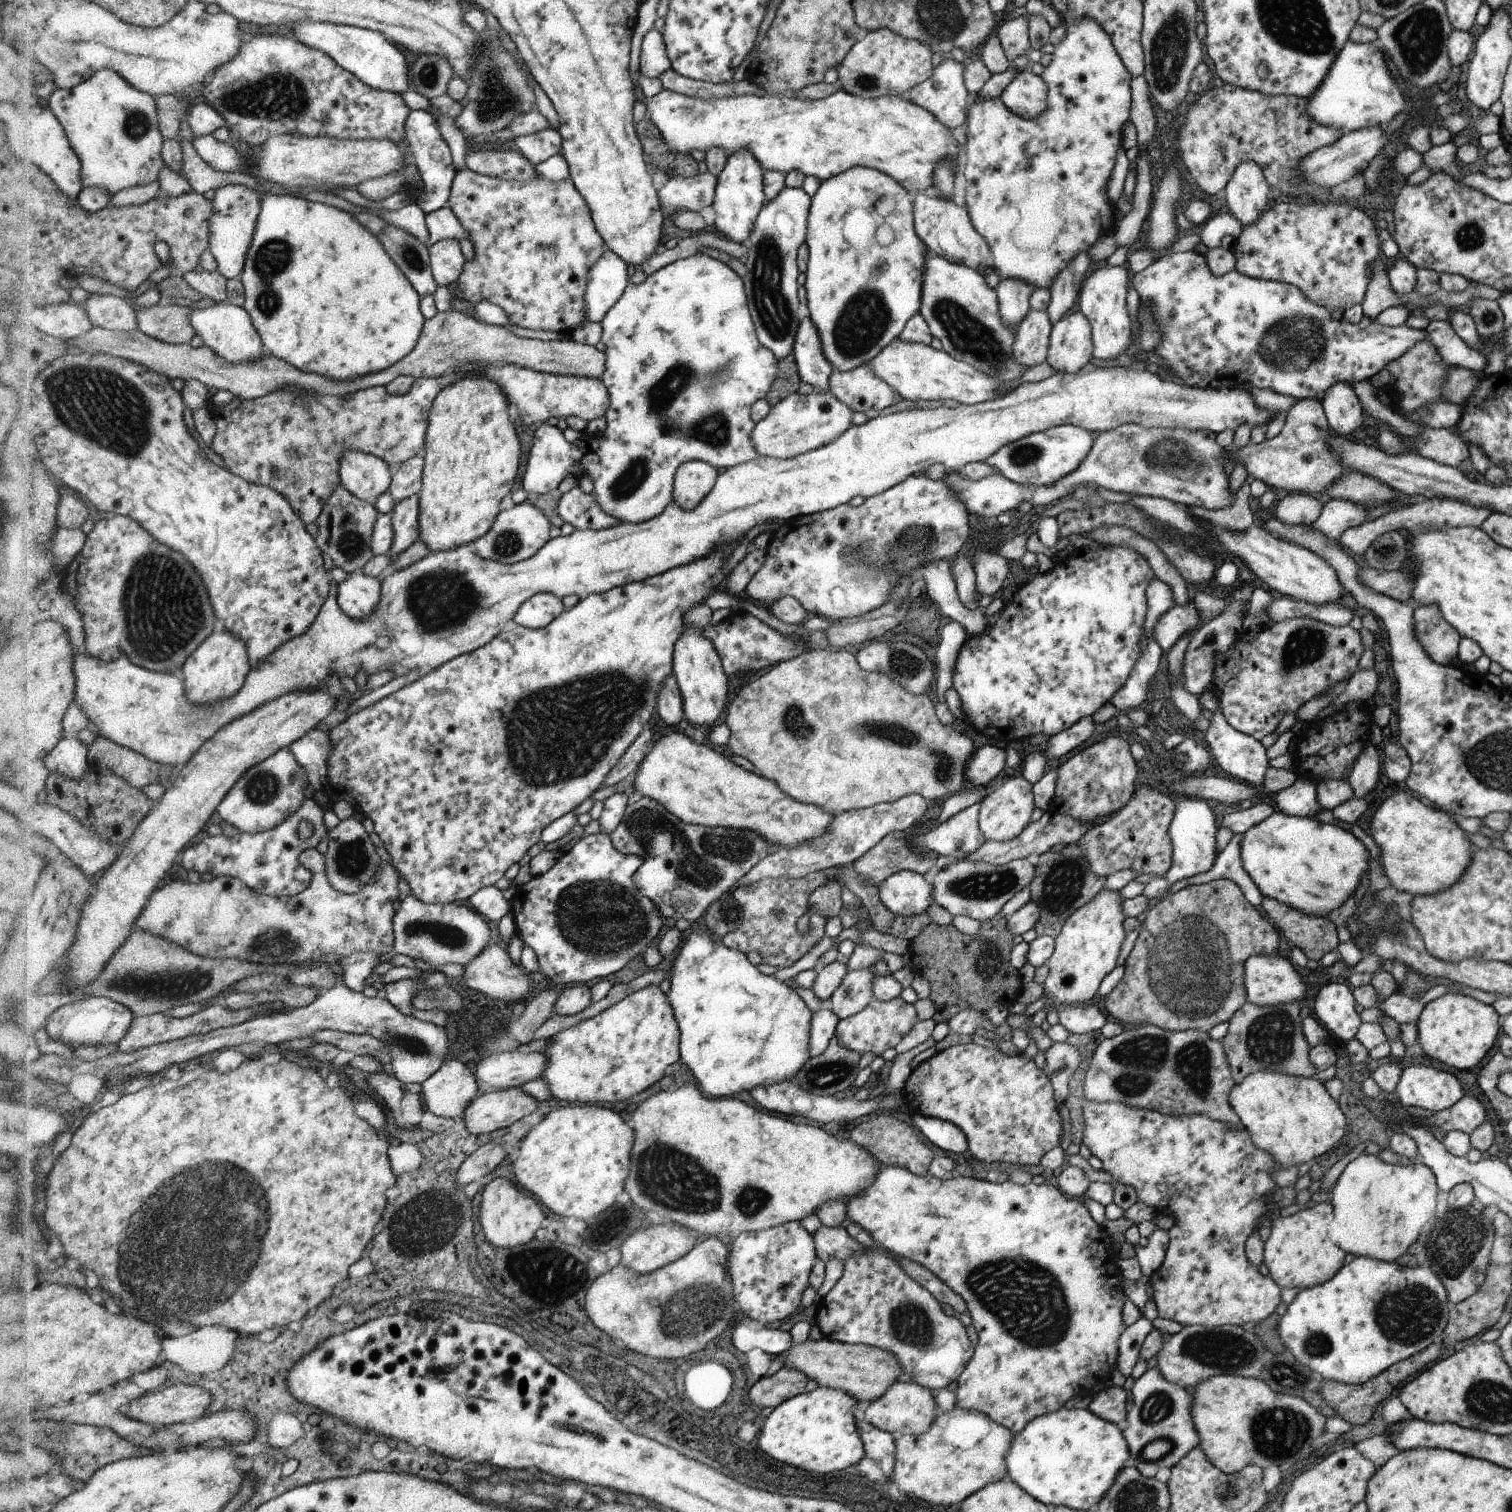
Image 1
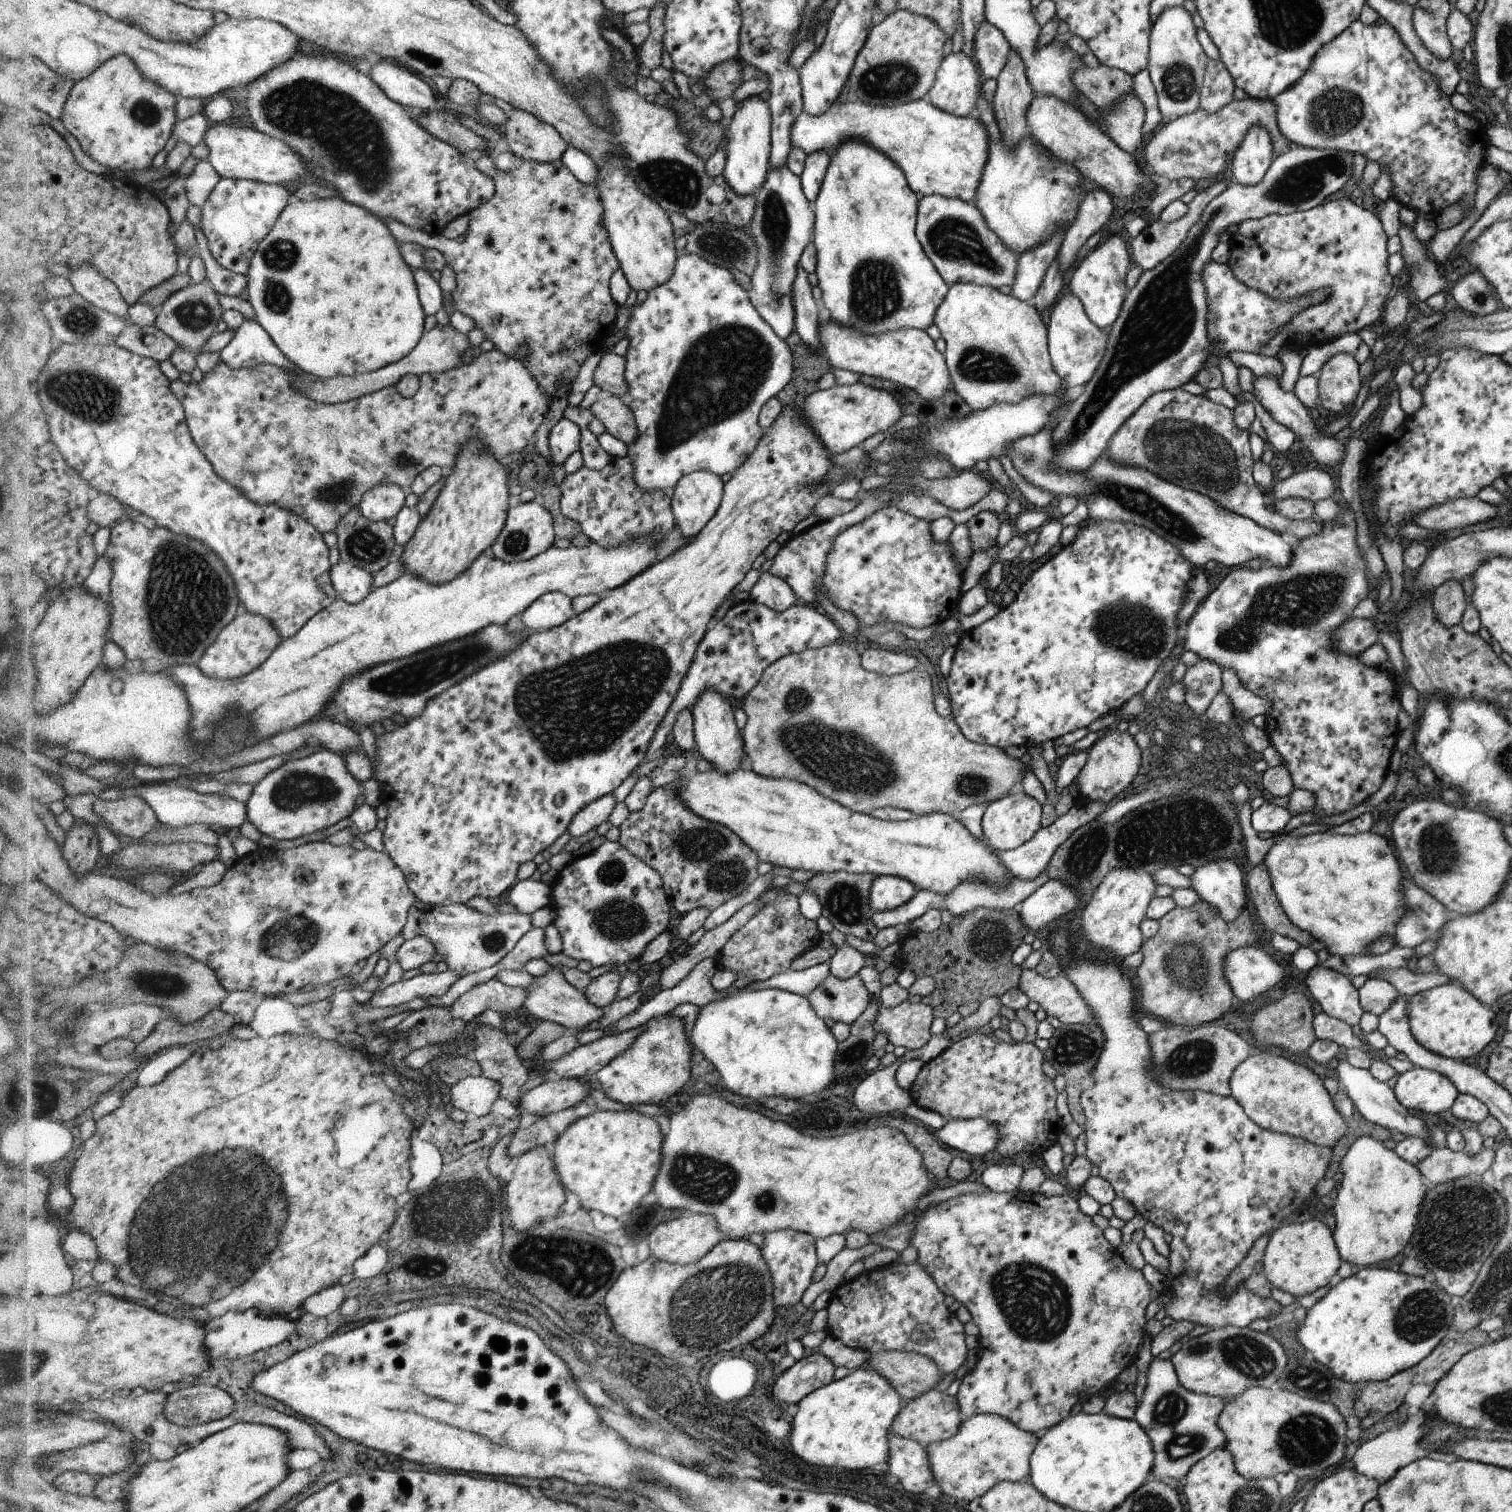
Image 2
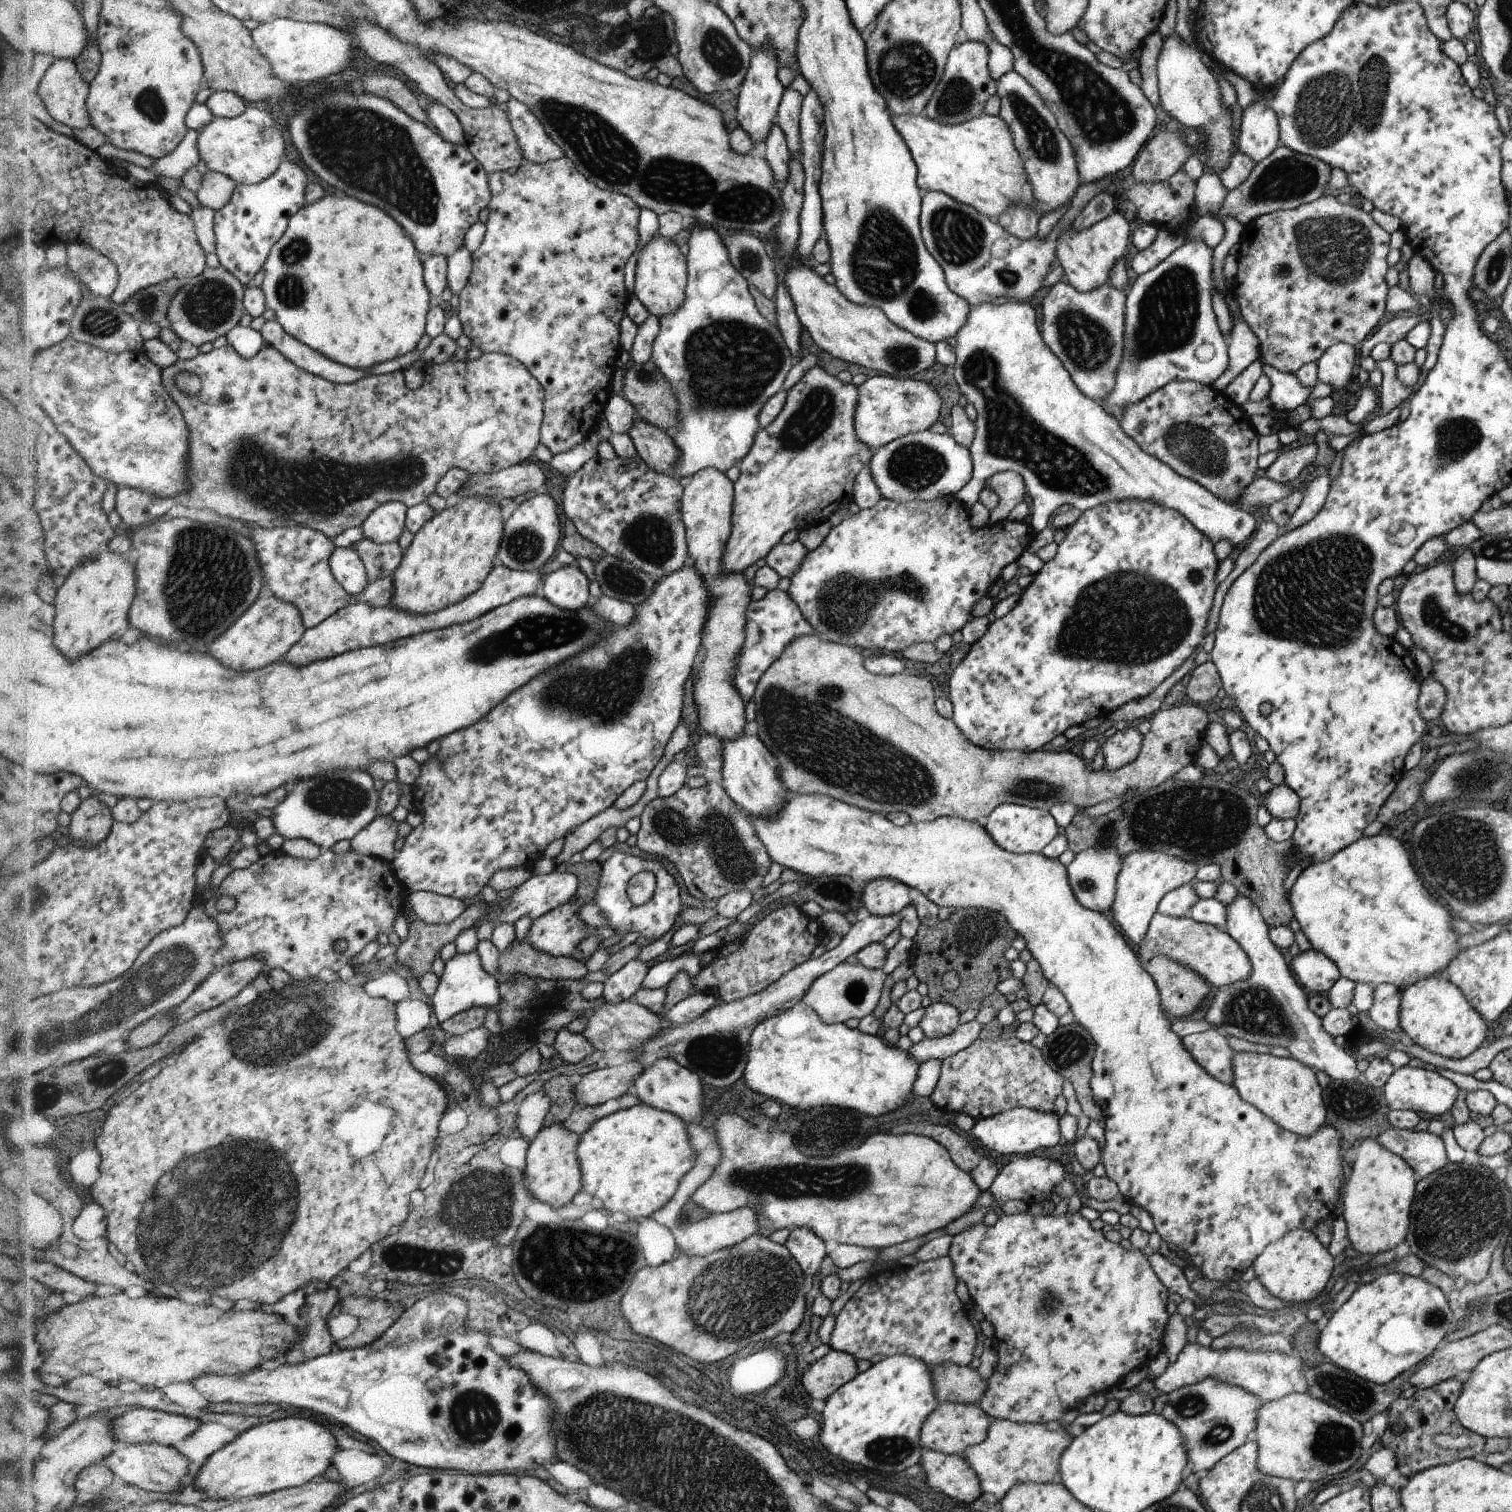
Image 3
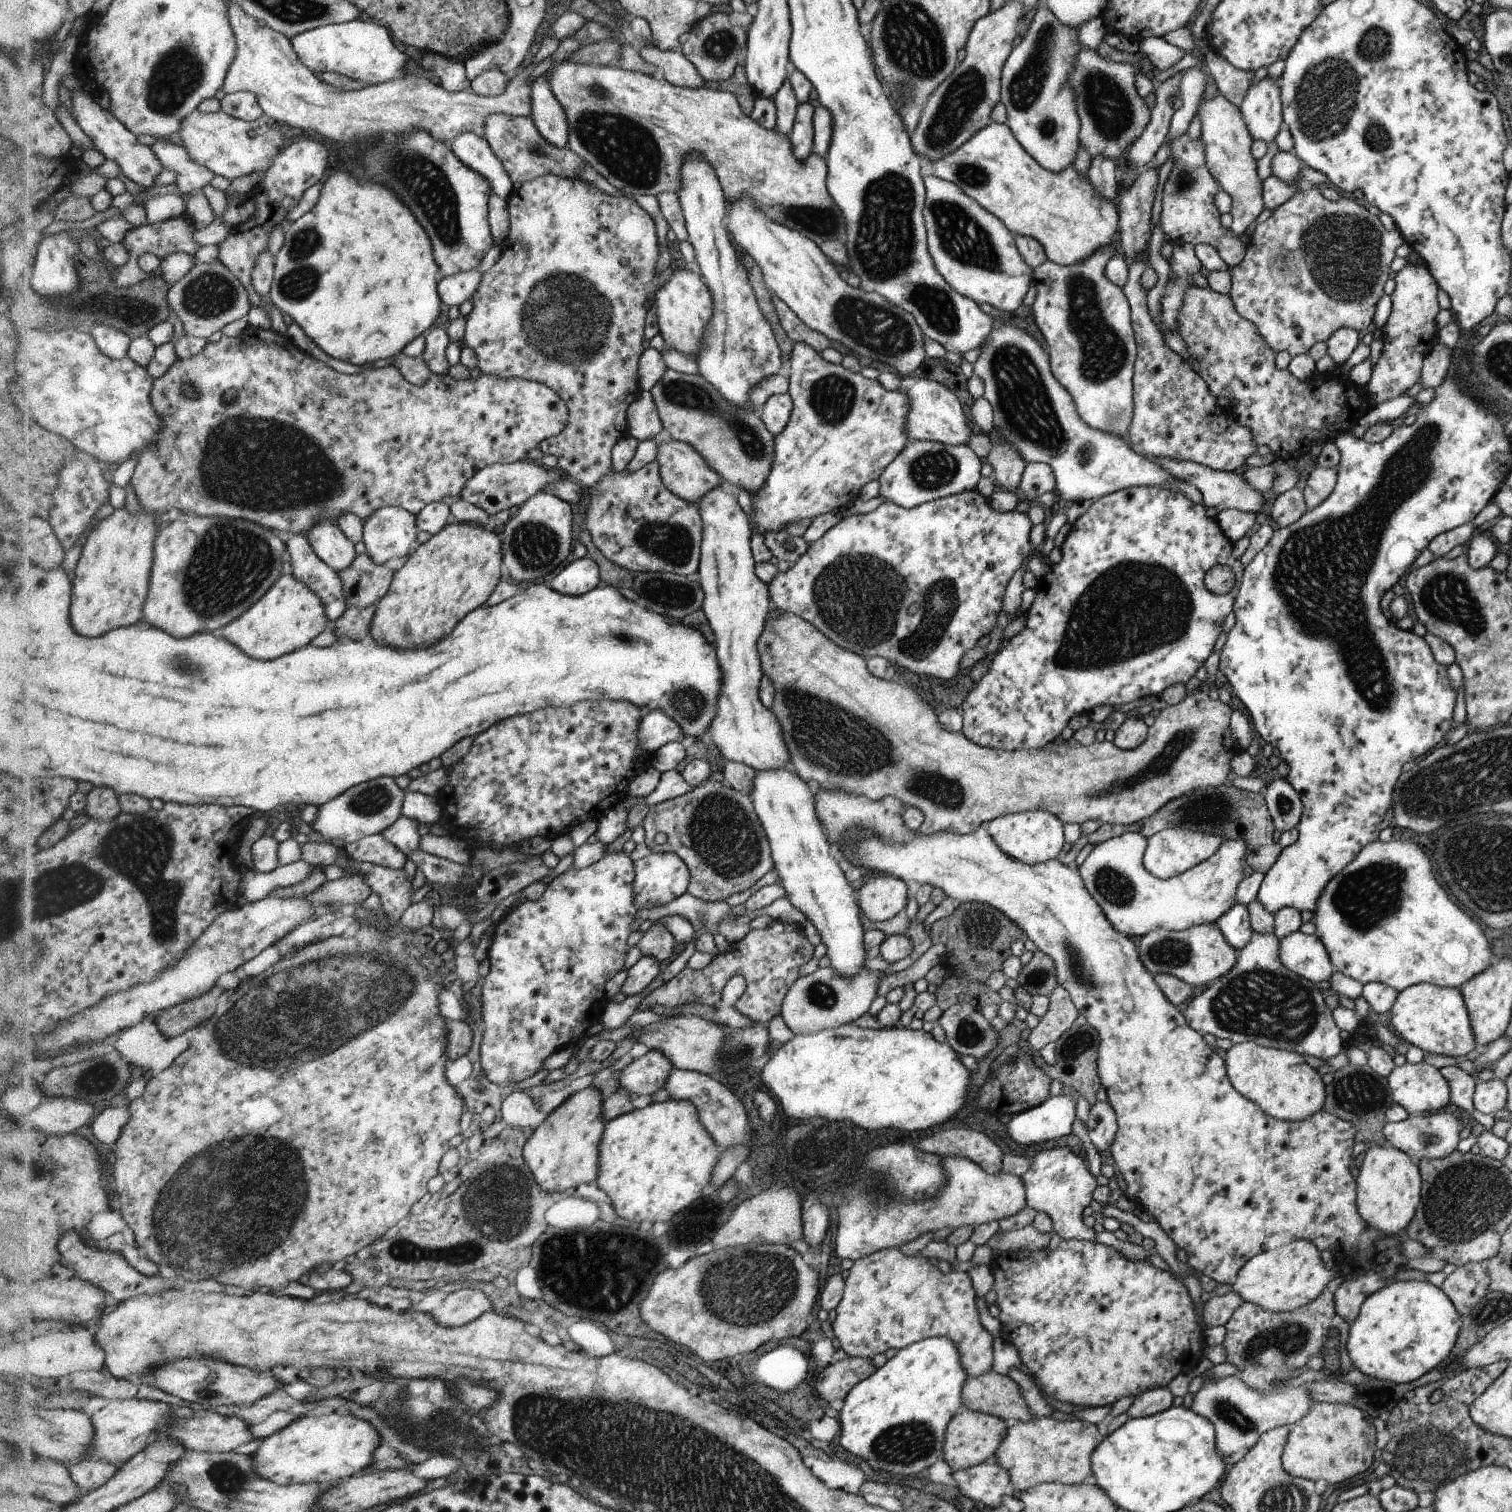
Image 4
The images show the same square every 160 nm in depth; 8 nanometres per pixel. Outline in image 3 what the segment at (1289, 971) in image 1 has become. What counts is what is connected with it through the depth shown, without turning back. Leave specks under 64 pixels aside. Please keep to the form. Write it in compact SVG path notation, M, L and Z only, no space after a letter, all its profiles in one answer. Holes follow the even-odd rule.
M1157 913L1139 945L1139 953L1144 962L1152 961L1156 957L1169 957L1198 973L1211 987L1220 988L1241 981L1251 973L1248 955L1226 930L1208 923L1196 922L1190 916L1174 918Z

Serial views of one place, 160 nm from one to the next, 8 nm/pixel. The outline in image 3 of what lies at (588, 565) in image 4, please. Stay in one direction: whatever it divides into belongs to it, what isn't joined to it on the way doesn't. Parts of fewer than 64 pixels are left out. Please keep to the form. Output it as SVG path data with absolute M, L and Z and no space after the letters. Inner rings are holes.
M564 565L544 578L544 597L563 609L578 610L588 602L588 578L578 565Z

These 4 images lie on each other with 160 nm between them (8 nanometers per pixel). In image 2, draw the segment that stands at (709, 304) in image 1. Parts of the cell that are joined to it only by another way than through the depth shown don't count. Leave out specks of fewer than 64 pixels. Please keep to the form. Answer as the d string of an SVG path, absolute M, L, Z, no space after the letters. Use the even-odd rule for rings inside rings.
M682 253L677 266L675 267L673 278L670 281L666 281L664 285L657 286L656 289L652 289L650 292L648 292L648 298L645 300L642 306L638 306L635 302L632 302L633 300L634 298L632 298L630 302L624 304L622 307L622 310L618 314L618 318L615 321L615 330L619 330L620 334L622 334L624 338L630 338L630 348L628 350L628 355L624 357L625 361L627 362L625 368L625 377L627 380L626 384L629 386L629 391L625 395L626 398L624 400L626 401L626 404L628 404L628 406L633 410L635 419L637 420L639 438L634 445L626 445L627 452L625 456L630 457L633 465L635 466L633 477L635 478L637 485L641 489L646 489L647 491L660 489L665 490L666 492L672 492L674 489L676 489L676 486L678 486L682 478L685 478L690 473L696 471L710 471L717 475L732 474L734 470L740 469L741 466L745 464L746 460L752 456L754 449L757 448L757 446L760 444L761 438L764 436L762 434L762 427L759 423L759 414L762 406L764 406L764 404L766 404L770 398L776 397L776 394L778 394L786 386L786 384L788 384L790 378L792 378L793 356L790 347L787 345L787 342L784 339L779 338L779 336L775 333L775 330L761 317L761 314L757 311L756 307L752 303L750 294L742 286L740 286L740 284L738 284L736 279L734 279L732 272L726 270L725 267L718 267L715 263L711 263L705 258L702 258L702 255ZM563 418L552 427L548 440L555 466L563 464L570 454L580 449L581 428L573 421Z

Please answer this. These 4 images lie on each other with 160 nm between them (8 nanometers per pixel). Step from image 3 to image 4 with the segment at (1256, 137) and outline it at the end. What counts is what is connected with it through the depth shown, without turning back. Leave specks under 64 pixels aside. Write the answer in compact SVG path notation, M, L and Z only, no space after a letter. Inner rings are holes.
M1266 75L1252 83L1239 106L1253 140L1268 143L1280 132L1283 121L1280 80Z

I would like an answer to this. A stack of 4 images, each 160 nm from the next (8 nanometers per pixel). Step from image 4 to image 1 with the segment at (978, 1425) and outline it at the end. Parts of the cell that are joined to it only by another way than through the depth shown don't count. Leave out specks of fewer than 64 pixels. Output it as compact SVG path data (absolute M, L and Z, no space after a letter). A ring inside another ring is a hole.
M897 1381L882 1397L870 1403L864 1418L880 1430L895 1436L921 1435L931 1429L938 1413L936 1398L930 1393L929 1387L915 1382Z

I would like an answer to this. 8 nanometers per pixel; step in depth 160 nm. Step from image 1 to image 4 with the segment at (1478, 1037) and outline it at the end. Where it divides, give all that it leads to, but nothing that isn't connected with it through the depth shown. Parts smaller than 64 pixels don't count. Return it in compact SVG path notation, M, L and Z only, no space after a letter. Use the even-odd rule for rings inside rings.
M1418 983L1401 991L1390 1011L1394 1033L1405 1043L1418 1046L1424 1052L1458 1057L1466 1056L1476 1046L1460 989Z

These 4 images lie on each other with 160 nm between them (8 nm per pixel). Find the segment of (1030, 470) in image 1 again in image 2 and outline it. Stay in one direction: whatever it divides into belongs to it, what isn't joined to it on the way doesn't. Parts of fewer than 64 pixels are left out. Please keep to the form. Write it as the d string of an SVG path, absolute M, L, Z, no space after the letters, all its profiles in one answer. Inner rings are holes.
M1290 144L1289 147L1286 147L1283 151L1280 151L1276 156L1273 157L1271 165L1268 167L1268 170L1265 172L1263 179L1258 182L1258 184L1252 186L1244 186L1239 182L1232 182L1229 187L1222 191L1218 196L1214 197L1203 209L1202 214L1198 217L1197 223L1192 225L1187 230L1186 238L1174 249L1174 252L1166 259L1160 262L1157 267L1143 270L1140 273L1138 282L1129 290L1129 293L1125 296L1125 302L1121 306L1121 314L1118 316L1117 320L1113 322L1110 331L1109 338L1109 350L1106 353L1105 360L1101 362L1101 366L1094 373L1093 378L1090 380L1089 384L1086 385L1084 392L1081 396L1078 396L1074 402L1069 404L1069 407L1065 410L1065 418L1060 420L1060 425L1057 426L1055 430L1054 437L1056 440L1061 442L1063 445L1063 450L1058 454L1058 458L1055 461L1055 467L1060 470L1064 469L1067 473L1072 471L1087 471L1093 465L1094 461L1097 461L1097 458L1101 456L1102 451L1106 450L1109 440L1114 436L1114 433L1141 408L1145 400L1148 400L1150 396L1156 394L1158 391L1165 391L1170 389L1180 389L1184 384L1188 384L1190 381L1194 381L1194 377L1202 370L1203 368L1210 367L1210 364L1206 364L1208 358L1210 358L1211 348L1209 345L1208 329L1207 329L1207 312L1209 309L1209 298L1207 295L1207 290L1205 287L1205 282L1203 279L1203 267L1205 264L1212 260L1212 250L1216 248L1218 244L1218 238L1222 232L1228 232L1228 226L1232 224L1240 224L1241 222L1247 221L1248 219L1261 219L1267 217L1271 214L1281 214L1287 215L1291 212L1296 211L1305 211L1315 206L1321 205L1330 194L1338 192L1345 188L1346 184L1352 182L1352 153L1347 153L1346 151L1337 151L1332 149L1309 149L1304 147L1299 147L1298 145Z

